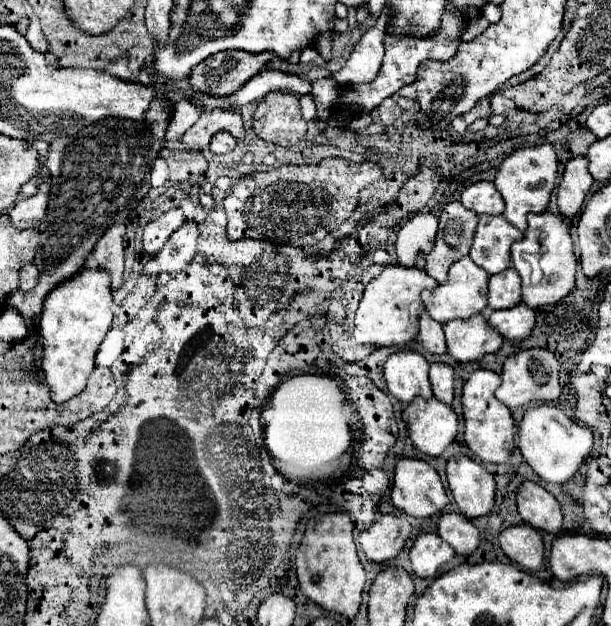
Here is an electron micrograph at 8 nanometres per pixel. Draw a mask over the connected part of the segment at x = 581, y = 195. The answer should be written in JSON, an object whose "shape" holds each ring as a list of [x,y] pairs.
{"shape":[[[576,156],[566,162],[566,170],[558,186],[558,208],[562,216],[574,218],[580,212],[592,182],[594,180],[588,172],[588,160],[584,156]]]}

